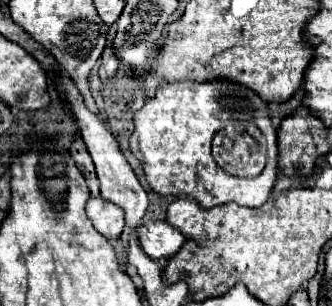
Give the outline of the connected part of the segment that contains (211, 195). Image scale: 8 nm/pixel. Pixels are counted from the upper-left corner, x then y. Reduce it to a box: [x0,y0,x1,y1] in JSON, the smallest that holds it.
[130,79,278,207]

